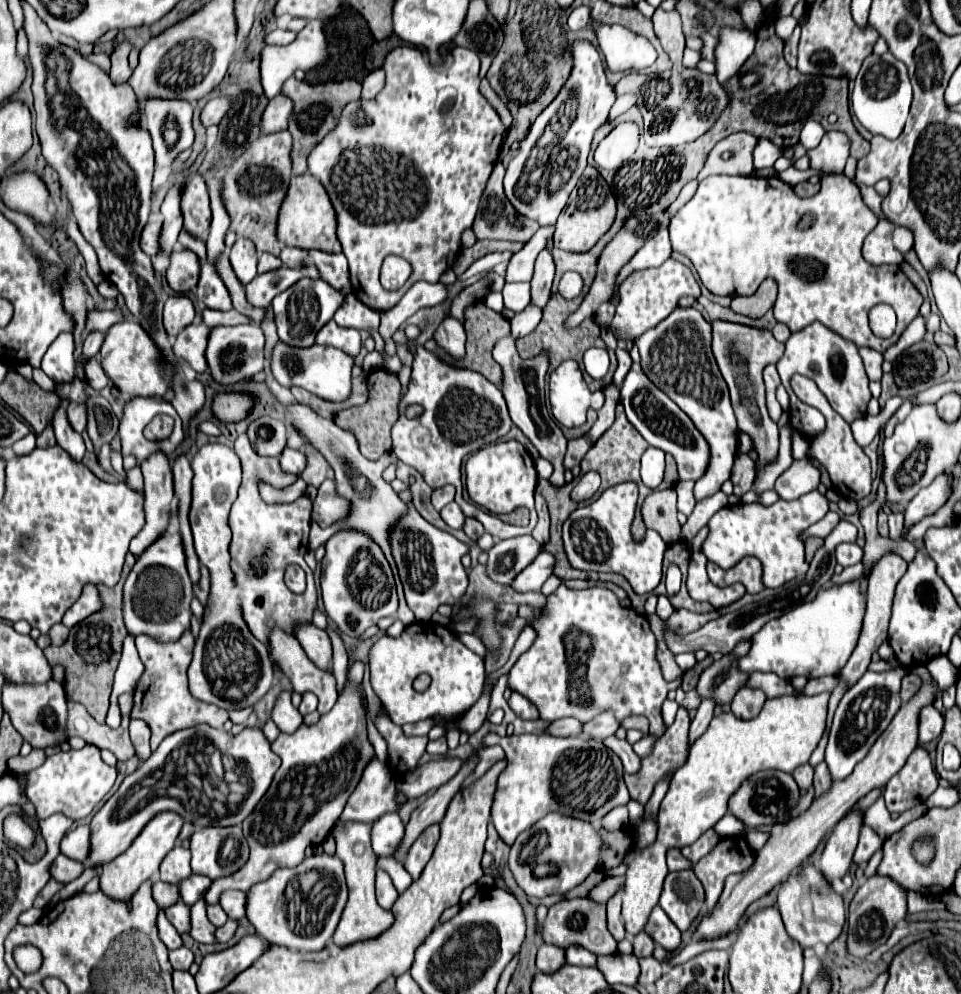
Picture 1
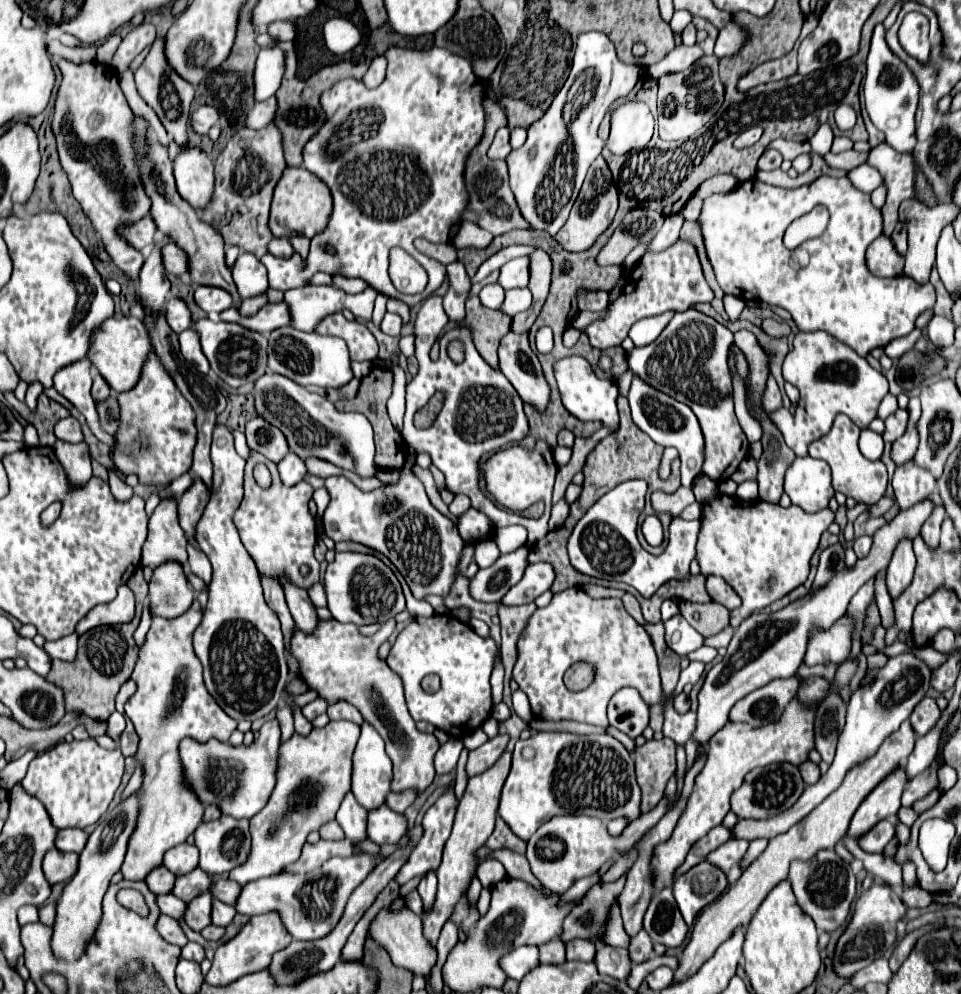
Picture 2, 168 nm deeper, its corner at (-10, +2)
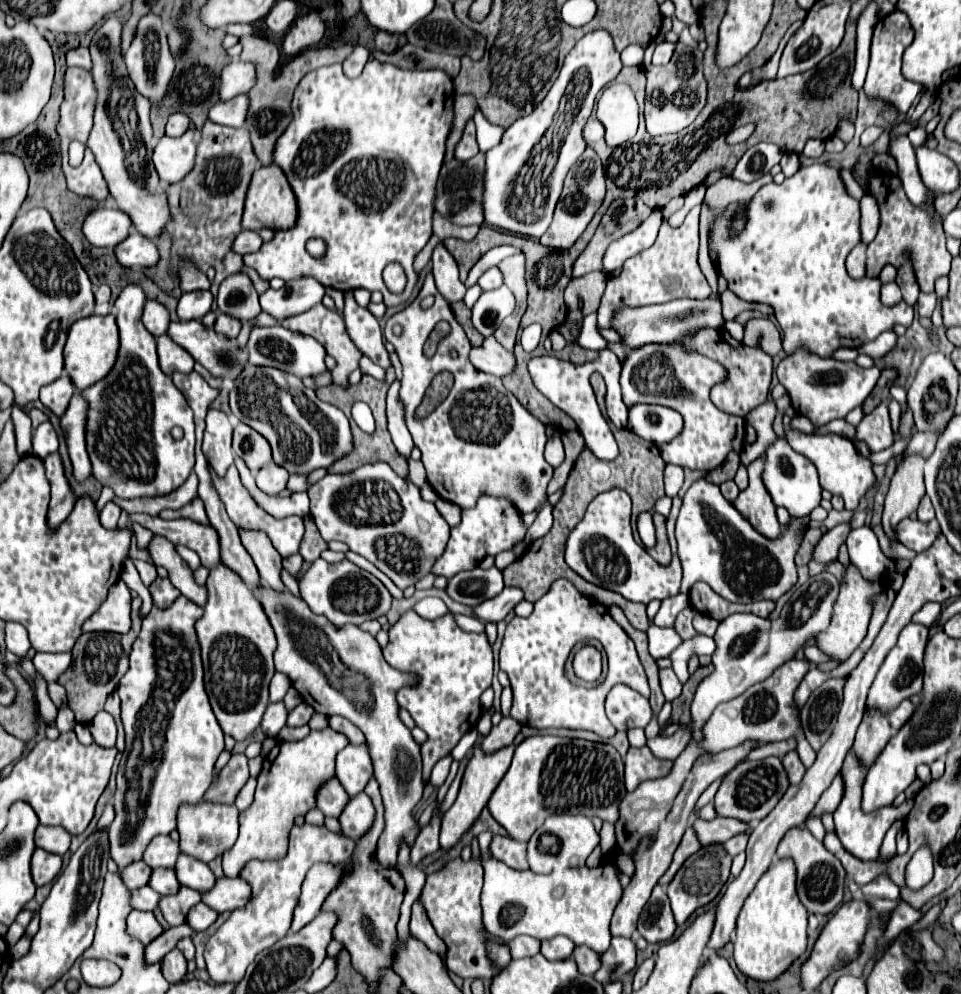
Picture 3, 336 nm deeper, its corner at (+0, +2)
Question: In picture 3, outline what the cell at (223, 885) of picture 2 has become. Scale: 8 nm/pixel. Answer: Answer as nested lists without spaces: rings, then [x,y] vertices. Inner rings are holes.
[[[183,854],[177,860],[175,872],[183,886],[189,886],[201,894],[209,892],[217,880],[207,864],[201,864],[199,860],[193,860],[191,856],[183,856]]]

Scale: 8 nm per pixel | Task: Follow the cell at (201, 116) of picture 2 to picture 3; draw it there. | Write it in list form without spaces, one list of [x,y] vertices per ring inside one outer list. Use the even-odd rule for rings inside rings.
[[[175,112],[167,122],[167,136],[183,136],[189,130],[191,118],[185,112]]]

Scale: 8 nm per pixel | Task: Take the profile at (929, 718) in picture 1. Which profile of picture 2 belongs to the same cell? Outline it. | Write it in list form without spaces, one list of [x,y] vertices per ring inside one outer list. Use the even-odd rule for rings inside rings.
[[[923,698],[923,700],[915,706],[909,722],[911,722],[911,726],[915,728],[917,736],[921,738],[921,736],[925,736],[925,734],[937,724],[939,718],[941,718],[941,710],[937,708],[935,700],[933,700],[933,698]]]

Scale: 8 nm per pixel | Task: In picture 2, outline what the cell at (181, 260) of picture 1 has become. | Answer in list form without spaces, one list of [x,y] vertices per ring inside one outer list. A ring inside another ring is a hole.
[[[169,242],[161,248],[161,256],[163,256],[163,266],[167,272],[171,272],[175,276],[187,274],[187,270],[189,270],[187,254],[181,248],[177,248],[173,242]]]

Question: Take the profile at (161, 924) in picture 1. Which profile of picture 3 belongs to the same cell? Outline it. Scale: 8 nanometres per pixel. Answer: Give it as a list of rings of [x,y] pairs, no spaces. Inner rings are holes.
[[[133,910],[127,918],[127,932],[131,936],[137,936],[137,940],[141,940],[143,944],[153,942],[157,936],[161,936],[163,928],[161,924],[155,920],[153,912],[141,912],[141,910]]]

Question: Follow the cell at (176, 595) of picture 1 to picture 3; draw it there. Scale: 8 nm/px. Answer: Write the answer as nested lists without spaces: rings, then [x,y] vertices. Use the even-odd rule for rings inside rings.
[[[157,578],[151,586],[149,586],[149,592],[153,596],[153,604],[157,608],[169,608],[175,598],[181,596],[181,592],[171,584],[169,578]]]

